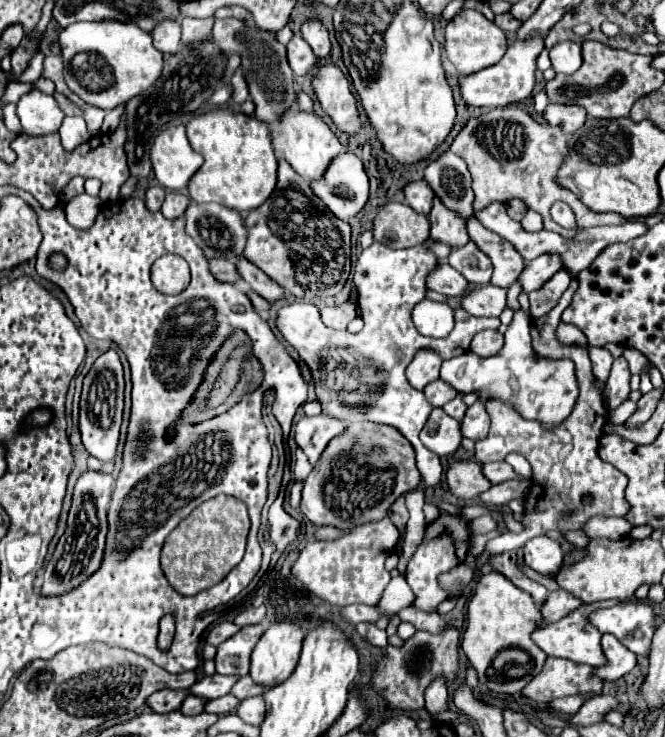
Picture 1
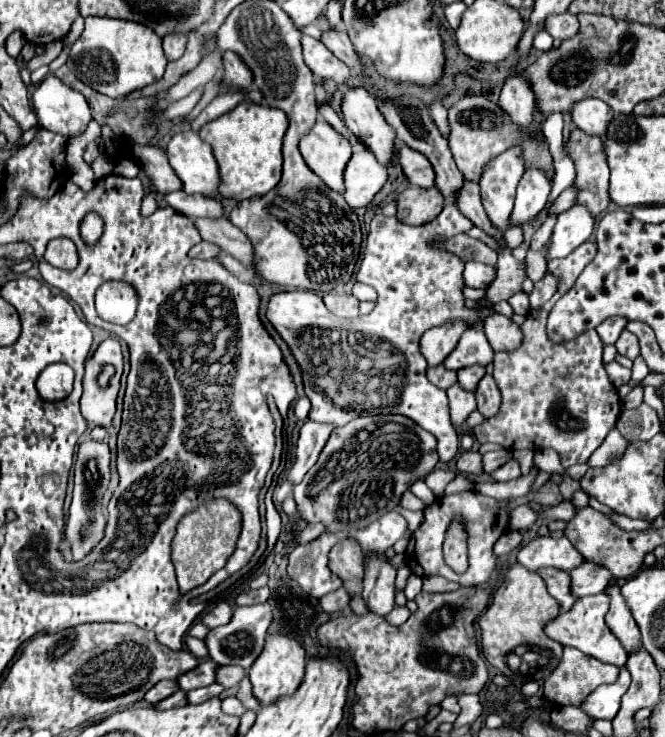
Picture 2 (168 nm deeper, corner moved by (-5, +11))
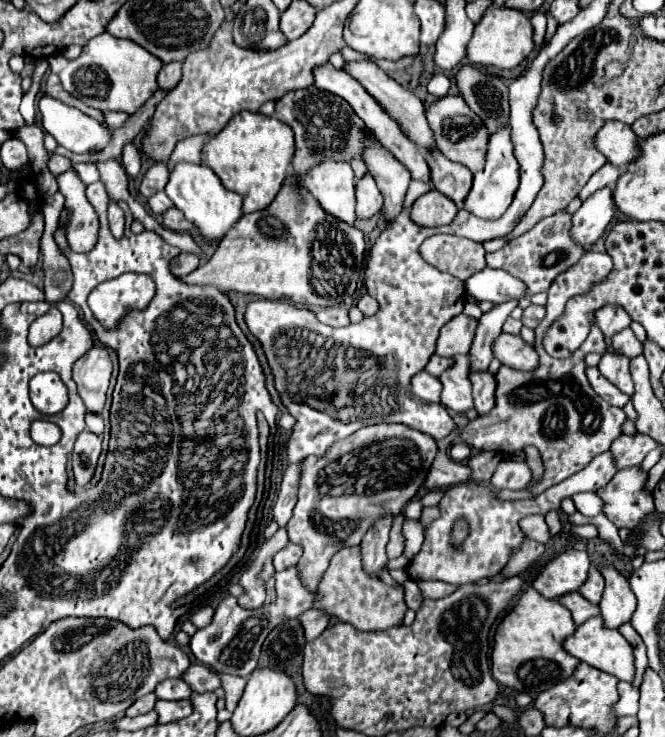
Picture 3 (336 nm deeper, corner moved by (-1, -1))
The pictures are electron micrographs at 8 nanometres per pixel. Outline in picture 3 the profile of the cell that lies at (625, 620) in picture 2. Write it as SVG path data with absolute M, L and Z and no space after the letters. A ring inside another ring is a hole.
M597 564L597 568L605 578L603 600L599 602L601 616L607 628L619 628L623 622L631 620L637 600L627 584L627 578L619 570L615 570L615 566Z

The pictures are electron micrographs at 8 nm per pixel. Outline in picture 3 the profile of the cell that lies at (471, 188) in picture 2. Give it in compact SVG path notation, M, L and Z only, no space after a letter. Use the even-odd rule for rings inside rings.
M435 148L435 152L427 152L425 160L431 168L431 180L435 184L435 190L449 196L457 206L463 206L463 200L471 190L471 170L459 162L441 156L439 148Z

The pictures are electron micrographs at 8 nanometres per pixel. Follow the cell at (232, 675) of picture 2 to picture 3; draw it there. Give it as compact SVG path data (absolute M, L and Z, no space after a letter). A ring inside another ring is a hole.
M191 664L181 678L189 684L189 688L193 692L209 692L209 690L217 690L221 686L219 676L201 664Z

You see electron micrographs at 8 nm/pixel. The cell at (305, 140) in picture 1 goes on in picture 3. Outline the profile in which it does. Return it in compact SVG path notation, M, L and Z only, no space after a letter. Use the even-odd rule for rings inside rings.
M325 160L303 178L303 186L319 202L319 206L341 222L353 226L355 216L355 182L353 170L345 162Z

